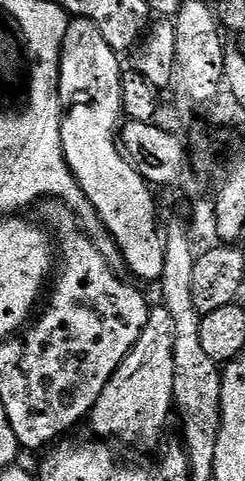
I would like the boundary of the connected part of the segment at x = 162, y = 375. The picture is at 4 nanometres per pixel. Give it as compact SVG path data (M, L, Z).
M155 326L147 338L141 337L132 348L127 359L117 368L117 372L105 384L97 404L89 415L89 423L96 430L94 433L100 439L112 440L116 438L119 442L147 442L154 436L155 430L159 430L167 422L167 417L173 414L174 396L174 342L172 336L163 326Z

